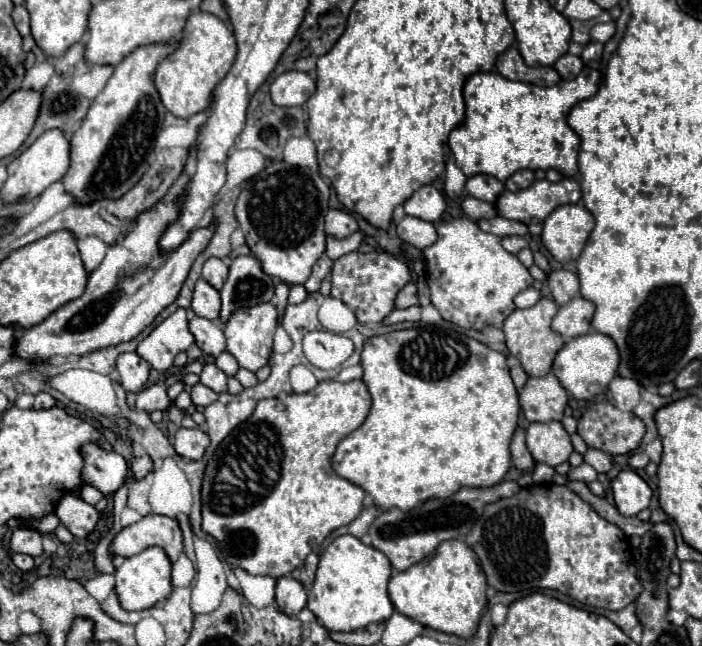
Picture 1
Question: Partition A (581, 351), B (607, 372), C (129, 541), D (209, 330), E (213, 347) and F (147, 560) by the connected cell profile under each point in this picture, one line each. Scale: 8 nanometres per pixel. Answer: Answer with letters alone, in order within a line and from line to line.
A B
C
D E
F

